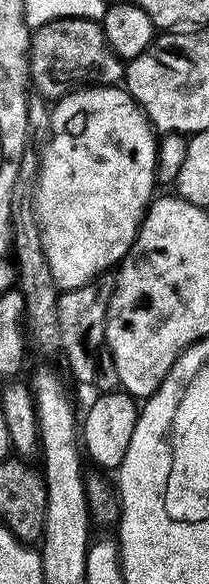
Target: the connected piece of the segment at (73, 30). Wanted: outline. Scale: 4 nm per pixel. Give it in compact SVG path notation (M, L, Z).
M66 17L45 23L31 34L31 81L47 99L74 93L84 83L119 85L125 77L125 61L111 49L99 21L87 17Z

